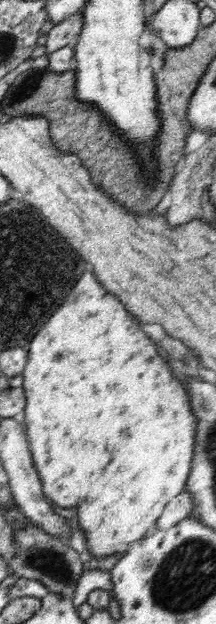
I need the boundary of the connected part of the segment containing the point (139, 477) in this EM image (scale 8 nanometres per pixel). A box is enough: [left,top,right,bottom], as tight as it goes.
[20,272,196,560]

